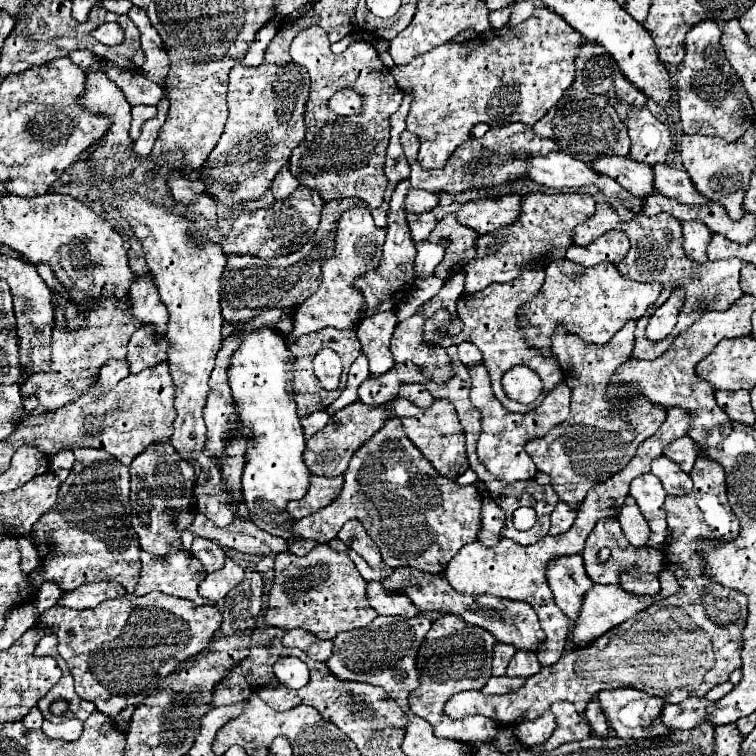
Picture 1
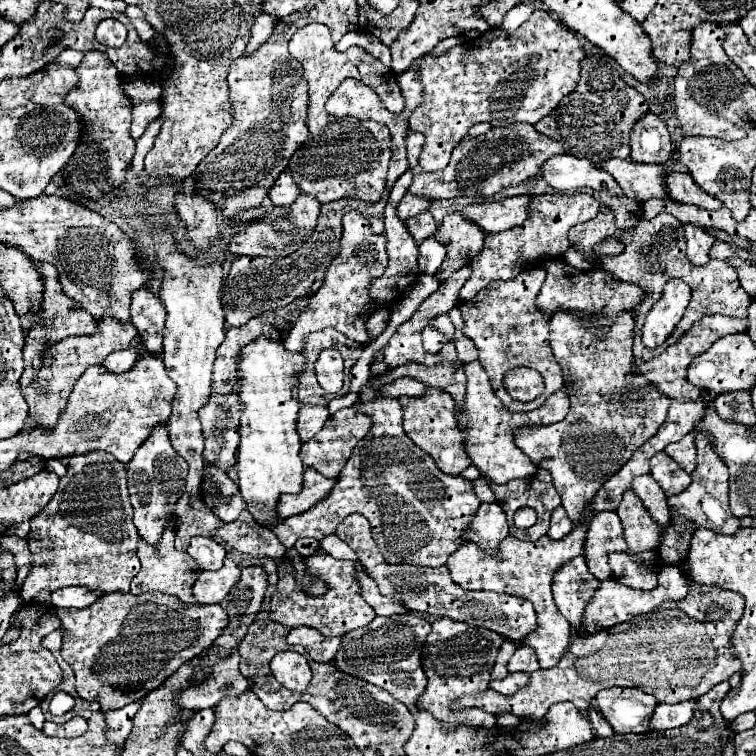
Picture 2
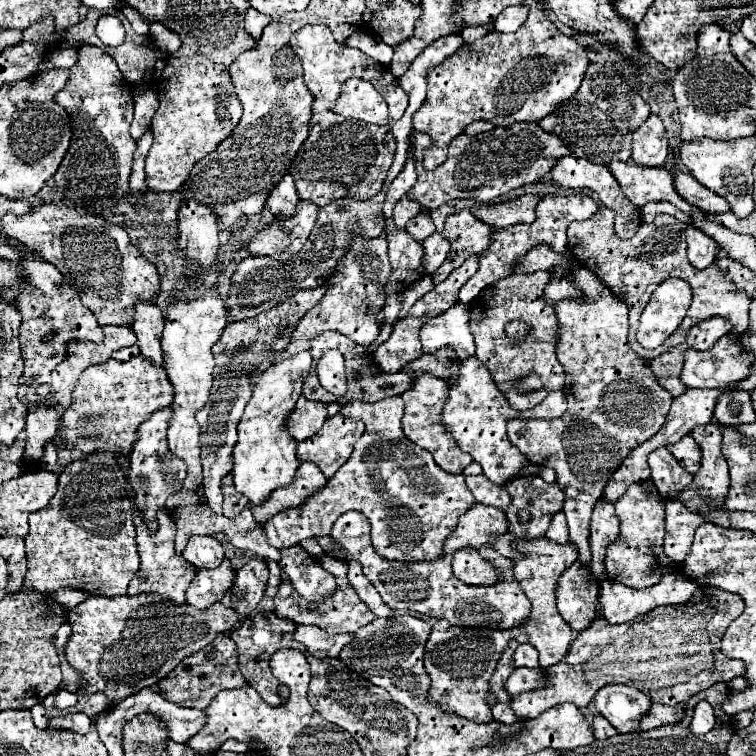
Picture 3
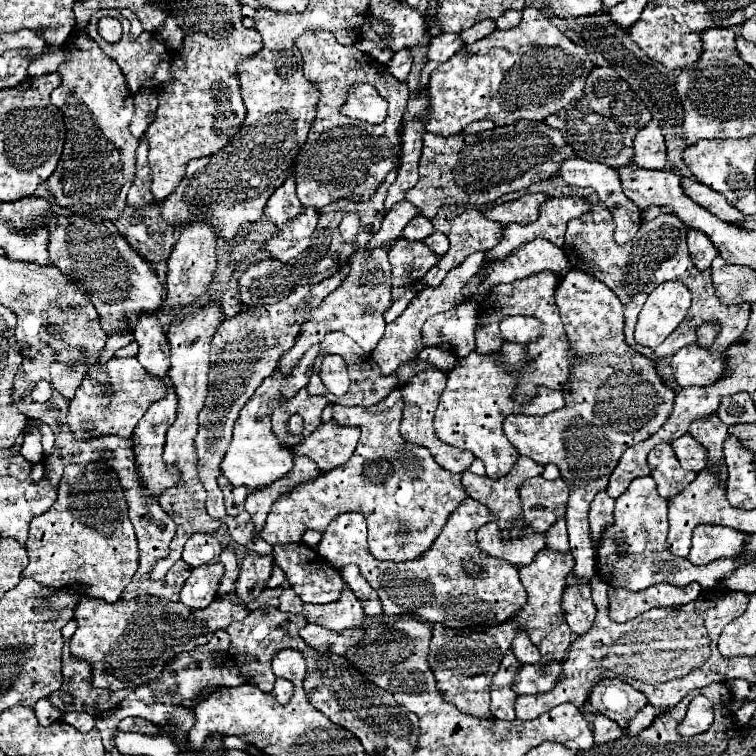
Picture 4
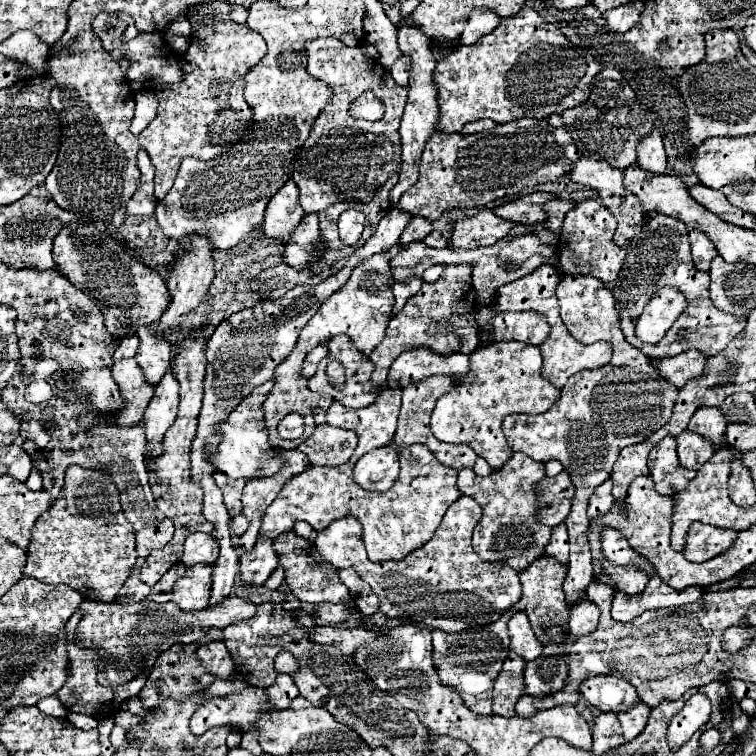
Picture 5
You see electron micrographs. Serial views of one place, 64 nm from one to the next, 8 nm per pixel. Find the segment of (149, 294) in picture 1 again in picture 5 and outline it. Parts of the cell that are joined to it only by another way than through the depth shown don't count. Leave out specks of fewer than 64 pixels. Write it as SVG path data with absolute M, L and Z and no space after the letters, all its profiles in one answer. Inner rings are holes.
M152 326L138 330L136 336L140 340L136 362L140 364L146 380L150 384L158 384L172 364L172 344L166 338L156 336L156 328Z

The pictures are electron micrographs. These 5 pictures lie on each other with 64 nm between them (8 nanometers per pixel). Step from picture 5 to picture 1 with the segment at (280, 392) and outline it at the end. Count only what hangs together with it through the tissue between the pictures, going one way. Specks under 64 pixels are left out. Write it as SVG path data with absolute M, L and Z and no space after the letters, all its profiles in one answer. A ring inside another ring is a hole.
M314 412L308 418L302 418L302 428L304 428L304 438L308 440L312 434L316 434L318 430L322 430L328 422L328 414L326 412Z

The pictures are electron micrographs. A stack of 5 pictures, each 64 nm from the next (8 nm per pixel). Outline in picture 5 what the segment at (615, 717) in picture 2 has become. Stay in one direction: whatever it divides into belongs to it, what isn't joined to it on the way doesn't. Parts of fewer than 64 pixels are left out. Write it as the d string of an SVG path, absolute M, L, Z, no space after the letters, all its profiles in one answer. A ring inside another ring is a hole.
M594 676L582 682L582 696L588 704L596 706L602 712L620 714L630 710L630 706L640 704L636 688L618 676Z

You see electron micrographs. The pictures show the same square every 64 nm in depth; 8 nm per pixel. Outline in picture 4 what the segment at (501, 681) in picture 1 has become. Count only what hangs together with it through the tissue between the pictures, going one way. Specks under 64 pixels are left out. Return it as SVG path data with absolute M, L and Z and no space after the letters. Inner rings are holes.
M538 662L538 664L524 664L518 668L518 678L514 678L514 692L516 694L536 694L548 692L554 688L562 672L560 662Z

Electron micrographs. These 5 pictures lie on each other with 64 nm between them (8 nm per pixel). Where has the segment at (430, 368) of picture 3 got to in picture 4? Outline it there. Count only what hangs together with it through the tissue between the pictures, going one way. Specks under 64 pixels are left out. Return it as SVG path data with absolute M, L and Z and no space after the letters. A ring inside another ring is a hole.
M424 348L420 354L420 362L430 362L436 366L436 370L450 372L456 366L456 354L452 350L442 350L442 348Z

